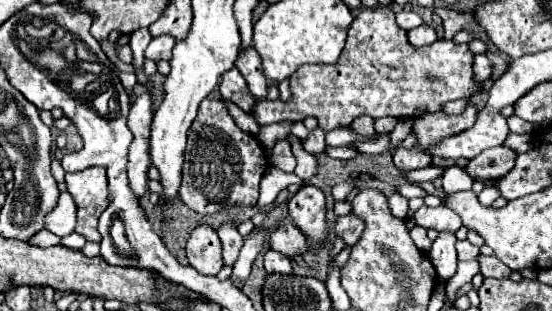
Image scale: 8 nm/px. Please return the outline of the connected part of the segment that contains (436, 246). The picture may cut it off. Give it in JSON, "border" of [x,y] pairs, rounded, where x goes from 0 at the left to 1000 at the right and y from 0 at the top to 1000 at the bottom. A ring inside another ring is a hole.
{"border":[[[793,746],[793,765],[783,778],[783,797],[775,810],[779,842],[786,849],[797,894],[819,894],[826,881],[826,759],[819,746]]]}

